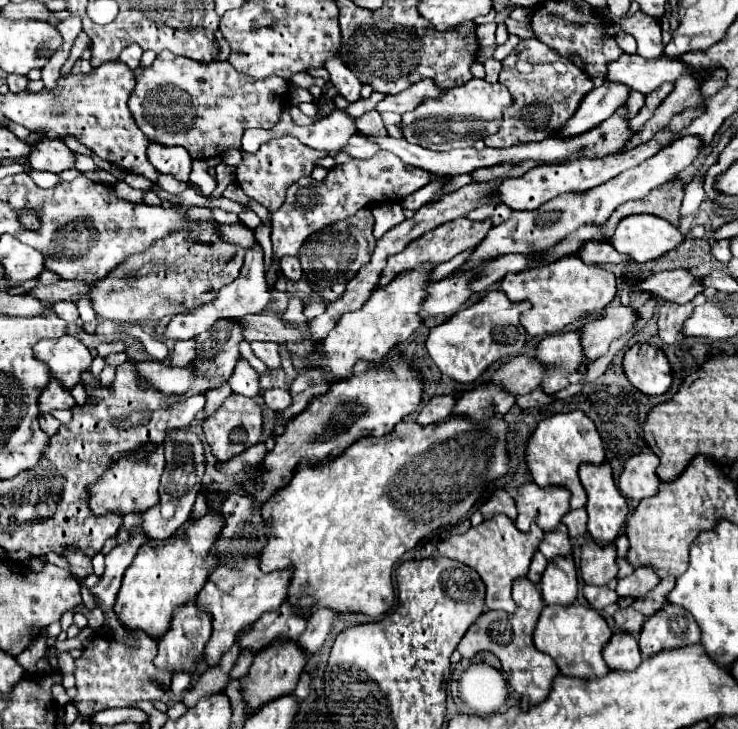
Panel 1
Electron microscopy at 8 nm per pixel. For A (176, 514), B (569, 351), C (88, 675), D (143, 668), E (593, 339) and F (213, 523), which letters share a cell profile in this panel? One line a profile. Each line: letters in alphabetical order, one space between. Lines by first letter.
A
B
C D
E
F

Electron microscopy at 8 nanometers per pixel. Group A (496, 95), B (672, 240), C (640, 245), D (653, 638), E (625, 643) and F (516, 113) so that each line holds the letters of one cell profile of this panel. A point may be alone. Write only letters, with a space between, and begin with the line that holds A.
A
B C
D
E
F

